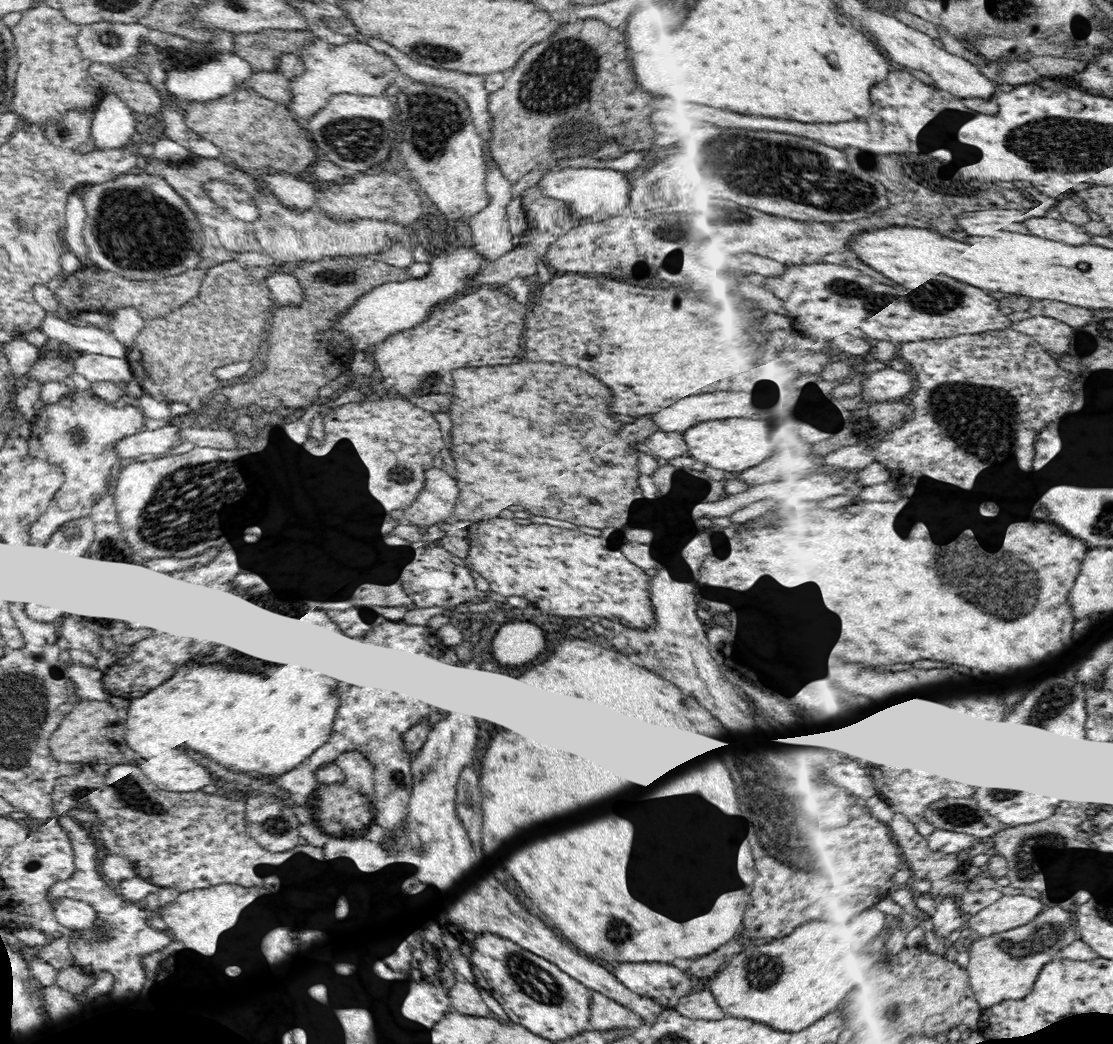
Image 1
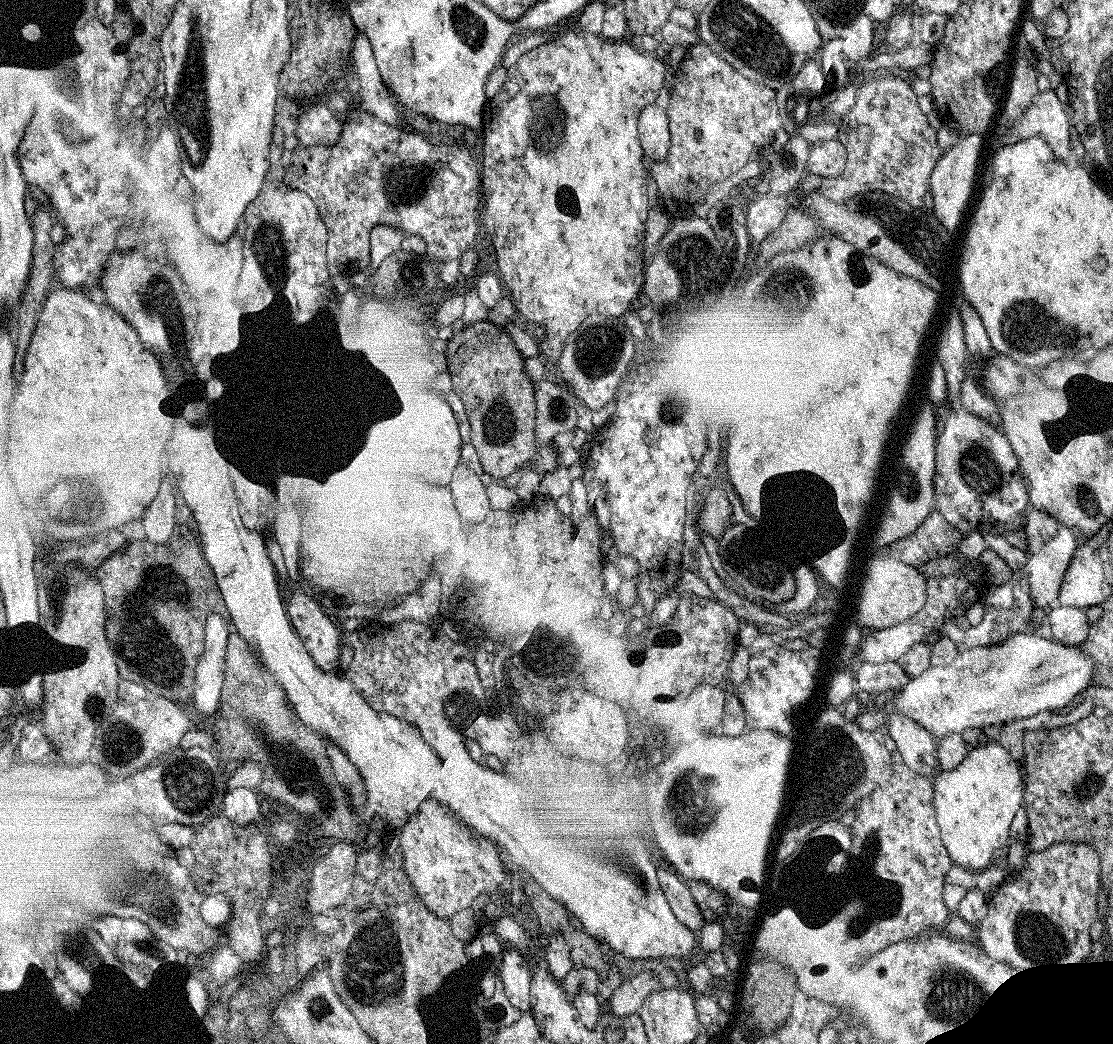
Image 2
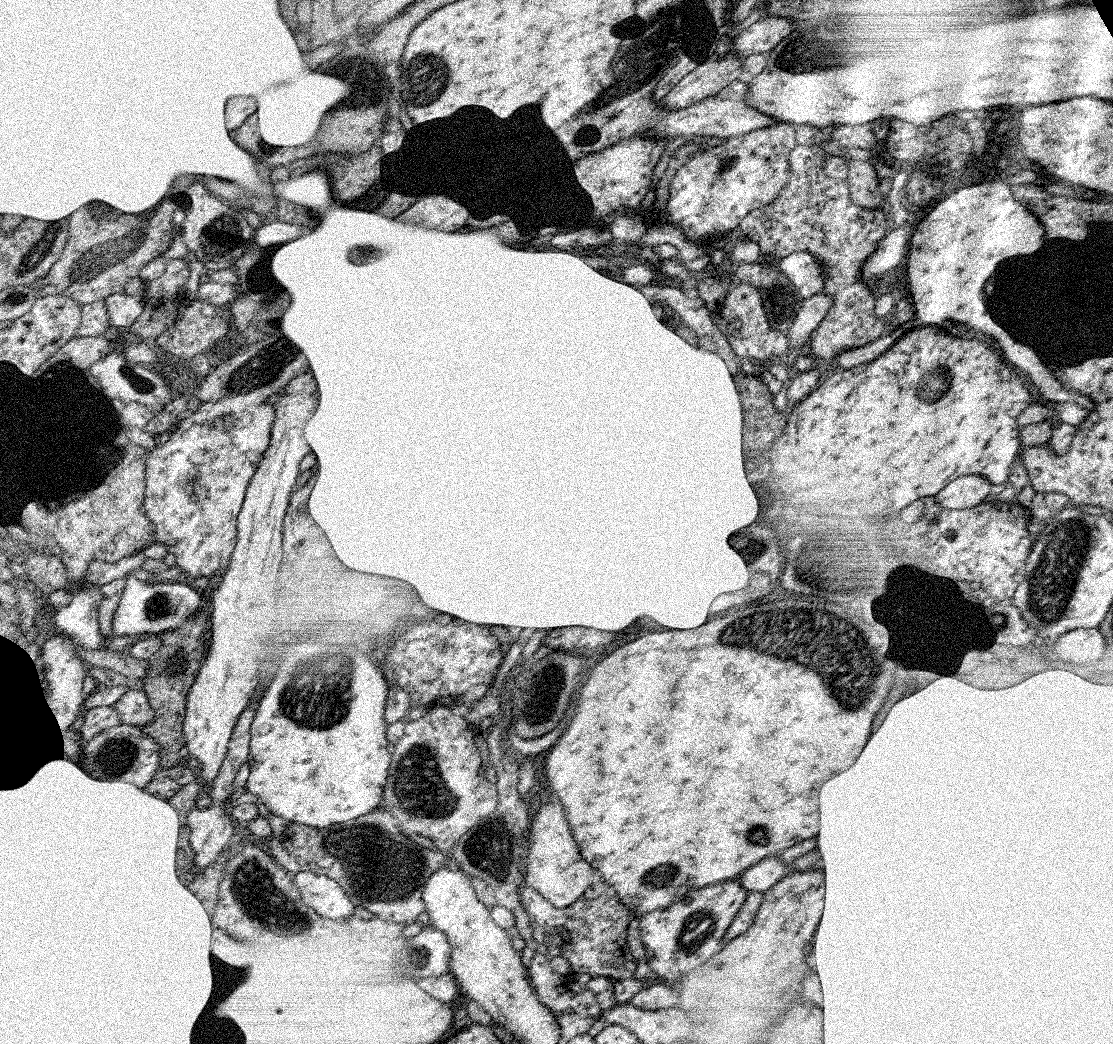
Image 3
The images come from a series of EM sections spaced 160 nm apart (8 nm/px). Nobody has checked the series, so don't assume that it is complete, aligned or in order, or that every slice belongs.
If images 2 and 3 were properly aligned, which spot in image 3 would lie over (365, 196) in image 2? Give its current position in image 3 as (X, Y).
(822, 240)

